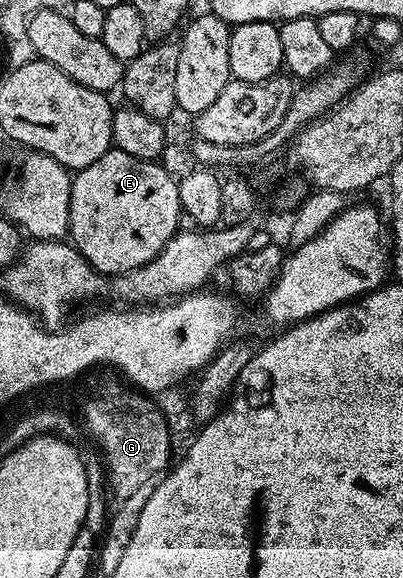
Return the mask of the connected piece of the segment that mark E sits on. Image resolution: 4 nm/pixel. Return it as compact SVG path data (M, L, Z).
M113 147L96 163L74 174L69 195L69 241L98 273L118 275L133 271L149 263L161 252L165 243L180 232L183 208L179 202L178 180L161 166L160 162L137 159Z

